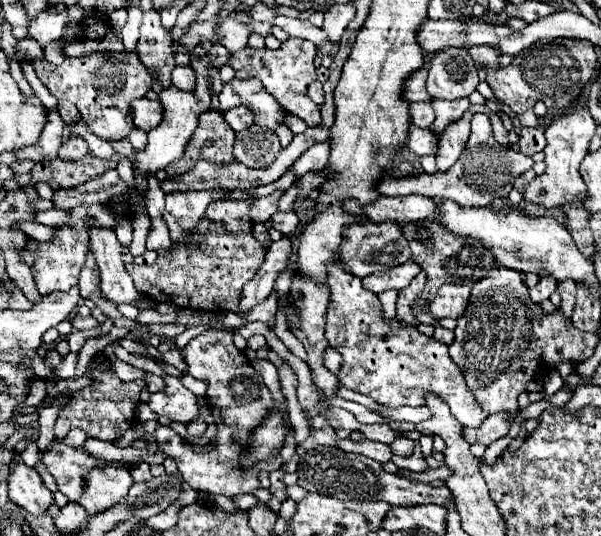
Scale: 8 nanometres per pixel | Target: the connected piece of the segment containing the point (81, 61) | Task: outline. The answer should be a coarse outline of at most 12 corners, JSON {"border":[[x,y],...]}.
{"border":[[137,51],[37,59],[35,73],[105,141],[153,85]]}

